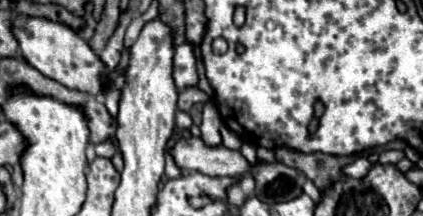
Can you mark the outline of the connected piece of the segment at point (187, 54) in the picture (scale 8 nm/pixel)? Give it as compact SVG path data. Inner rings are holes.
M183 42L181 46L175 48L173 78L175 78L175 84L179 90L185 90L185 88L199 84L195 54L193 54L193 46L189 42Z

